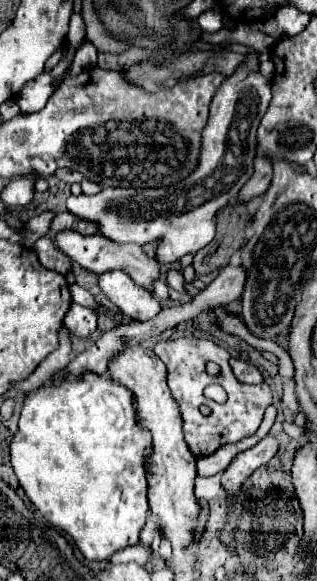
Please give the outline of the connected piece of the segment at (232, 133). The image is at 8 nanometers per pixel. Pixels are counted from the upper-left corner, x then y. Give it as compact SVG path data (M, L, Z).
M249 52L245 60L237 66L237 70L223 80L217 94L211 100L211 114L207 128L203 130L203 158L199 168L179 184L171 188L147 188L147 190L133 190L133 188L105 188L95 196L69 196L67 210L83 220L93 220L99 224L99 232L115 242L133 242L133 244L147 244L155 238L161 240L157 246L157 258L163 264L171 264L185 254L195 254L203 246L207 246L215 236L215 212L229 204L239 188L249 180L253 174L253 160L255 160L255 132L263 112L267 110L271 100L271 82L259 70L259 54Z

